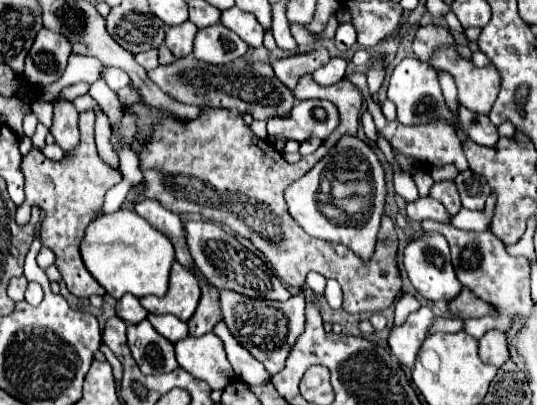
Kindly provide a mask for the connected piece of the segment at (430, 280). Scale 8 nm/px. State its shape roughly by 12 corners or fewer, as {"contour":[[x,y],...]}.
{"contour":[[423,232],[405,248],[415,290],[431,300],[461,292],[447,240]]}

